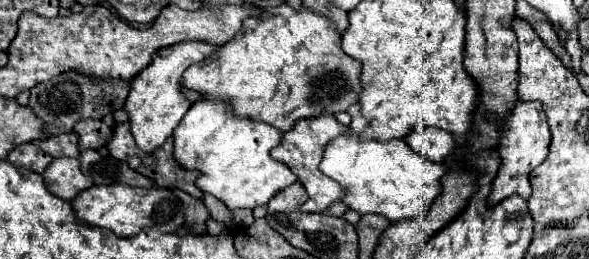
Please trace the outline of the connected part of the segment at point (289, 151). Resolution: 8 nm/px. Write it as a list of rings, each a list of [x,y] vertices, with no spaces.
[[[323,112],[323,116],[315,116],[315,118],[303,118],[295,124],[295,128],[291,128],[289,132],[283,134],[283,140],[279,146],[275,146],[271,150],[271,156],[279,162],[283,162],[285,166],[291,168],[291,172],[295,172],[295,176],[299,178],[299,182],[305,186],[309,200],[301,204],[301,212],[323,212],[331,202],[339,200],[343,196],[343,190],[339,188],[339,184],[327,176],[323,176],[323,172],[319,170],[319,162],[325,154],[325,146],[335,140],[337,136],[343,134],[351,134],[351,128],[339,124],[335,120],[335,116]]]

